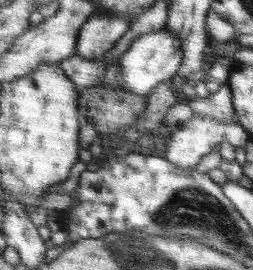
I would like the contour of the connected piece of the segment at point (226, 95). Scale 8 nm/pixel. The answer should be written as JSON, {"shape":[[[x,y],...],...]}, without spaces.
{"shape":[[[226,83],[221,85],[218,91],[211,93],[208,97],[197,97],[189,100],[189,106],[193,113],[213,117],[220,123],[236,123],[232,120],[233,115],[235,115],[233,95]]]}

